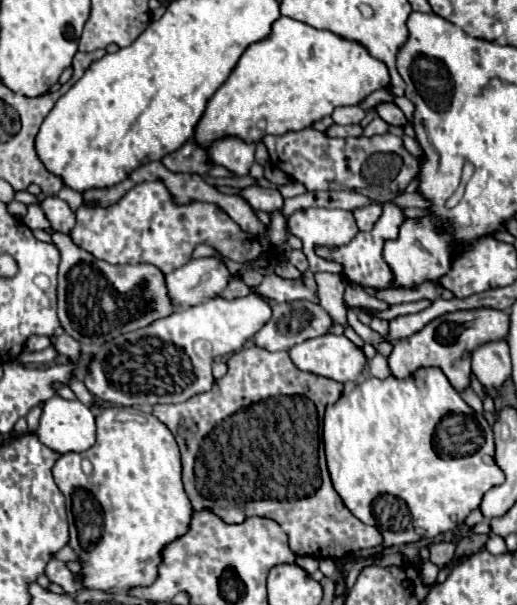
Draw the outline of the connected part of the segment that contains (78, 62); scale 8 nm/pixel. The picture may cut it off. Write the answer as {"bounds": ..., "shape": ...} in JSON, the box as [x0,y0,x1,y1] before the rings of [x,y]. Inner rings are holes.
{"bounds":[71,49,106,84],"shape":[[[99,49],[92,53],[77,52],[73,58],[73,68],[75,68],[75,72],[73,72],[71,84],[75,84],[75,82],[83,76],[83,72],[89,68],[89,64],[91,64],[93,60],[101,59],[106,53],[105,49]]]}

